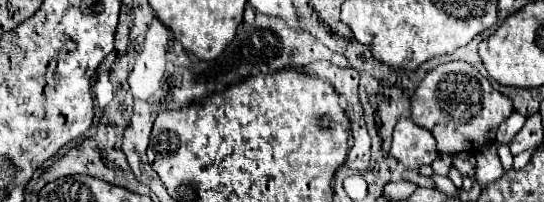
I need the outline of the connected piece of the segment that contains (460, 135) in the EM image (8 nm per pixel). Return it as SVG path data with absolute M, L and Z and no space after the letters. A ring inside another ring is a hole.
M451 61L431 69L411 97L411 119L429 129L437 139L439 153L475 153L485 143L495 141L497 127L513 113L511 99L491 87L491 83L465 61Z

